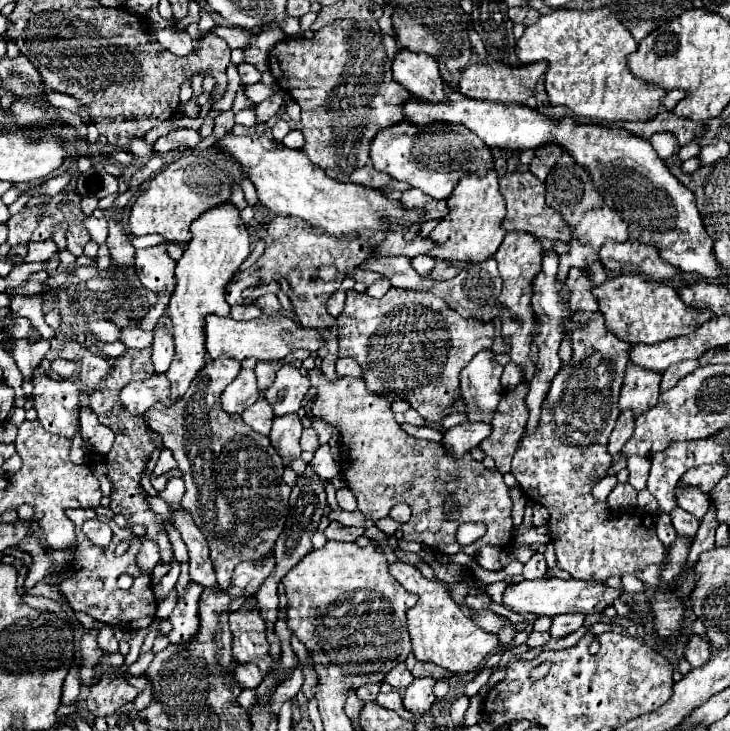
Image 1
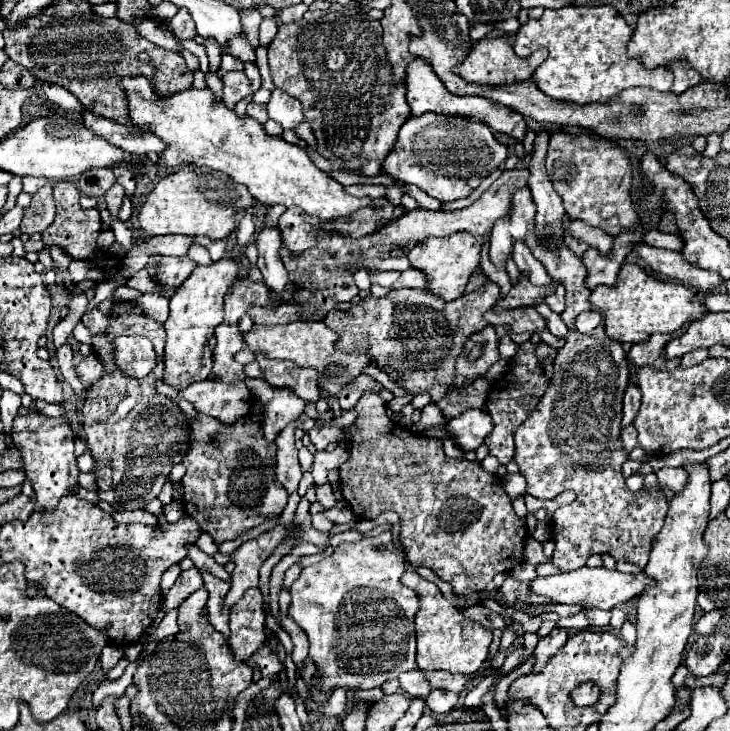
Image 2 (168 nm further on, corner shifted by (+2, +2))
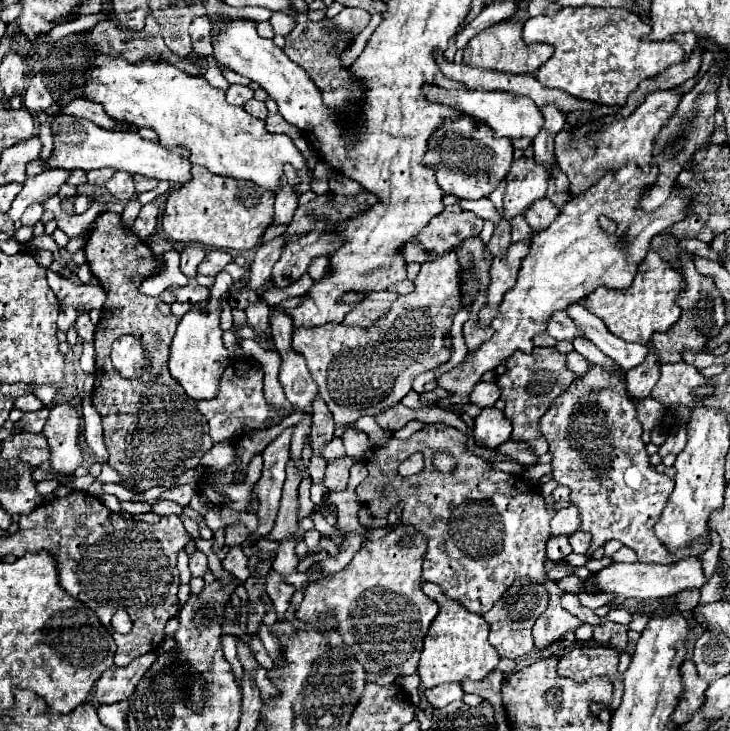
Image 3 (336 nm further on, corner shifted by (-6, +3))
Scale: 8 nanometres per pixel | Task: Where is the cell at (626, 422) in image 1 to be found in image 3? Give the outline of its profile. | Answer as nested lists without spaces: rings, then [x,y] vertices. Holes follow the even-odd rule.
[[[648,353],[648,359],[640,367],[634,367],[632,371],[628,371],[626,375],[630,399],[634,403],[646,399],[654,389],[654,385],[658,383],[658,377],[660,377],[660,363],[654,353]]]

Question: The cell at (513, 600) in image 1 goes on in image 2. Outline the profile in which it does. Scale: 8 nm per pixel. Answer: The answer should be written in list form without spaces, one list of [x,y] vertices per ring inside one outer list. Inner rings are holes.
[[[580,568],[574,572],[564,572],[564,574],[556,574],[556,576],[546,576],[546,578],[536,578],[530,586],[530,590],[534,594],[546,596],[556,600],[558,604],[578,604],[582,608],[602,608],[602,610],[610,610],[618,604],[624,604],[636,596],[640,596],[644,592],[646,586],[654,586],[656,582],[646,576],[646,572],[638,572],[638,574],[622,574],[618,570],[608,570],[608,568]]]

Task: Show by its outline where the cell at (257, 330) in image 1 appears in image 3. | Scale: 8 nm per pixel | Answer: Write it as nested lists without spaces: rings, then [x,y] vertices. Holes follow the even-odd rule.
[[[456,249],[440,255],[440,259],[434,259],[432,263],[422,263],[414,285],[414,291],[398,297],[390,307],[390,313],[378,319],[372,329],[346,325],[294,329],[292,349],[304,355],[312,379],[318,383],[318,393],[332,411],[336,425],[352,425],[360,415],[376,415],[378,411],[396,405],[412,389],[416,375],[450,359],[452,353],[444,347],[444,335],[450,331],[452,317],[460,309],[460,261]]]

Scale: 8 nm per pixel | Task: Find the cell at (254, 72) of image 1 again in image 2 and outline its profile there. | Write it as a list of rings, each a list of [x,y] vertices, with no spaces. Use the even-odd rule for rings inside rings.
[[[228,72],[222,76],[222,102],[228,108],[234,108],[242,98],[248,96],[250,90],[250,82],[246,78],[244,72]]]

